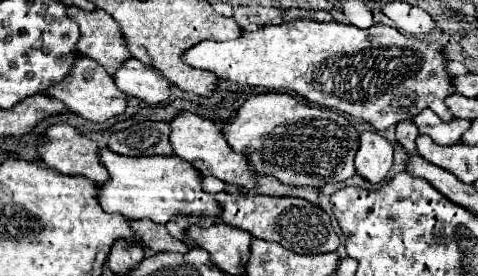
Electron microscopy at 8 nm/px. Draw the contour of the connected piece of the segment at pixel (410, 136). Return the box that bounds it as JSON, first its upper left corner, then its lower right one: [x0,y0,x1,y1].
[396,121,418,155]

